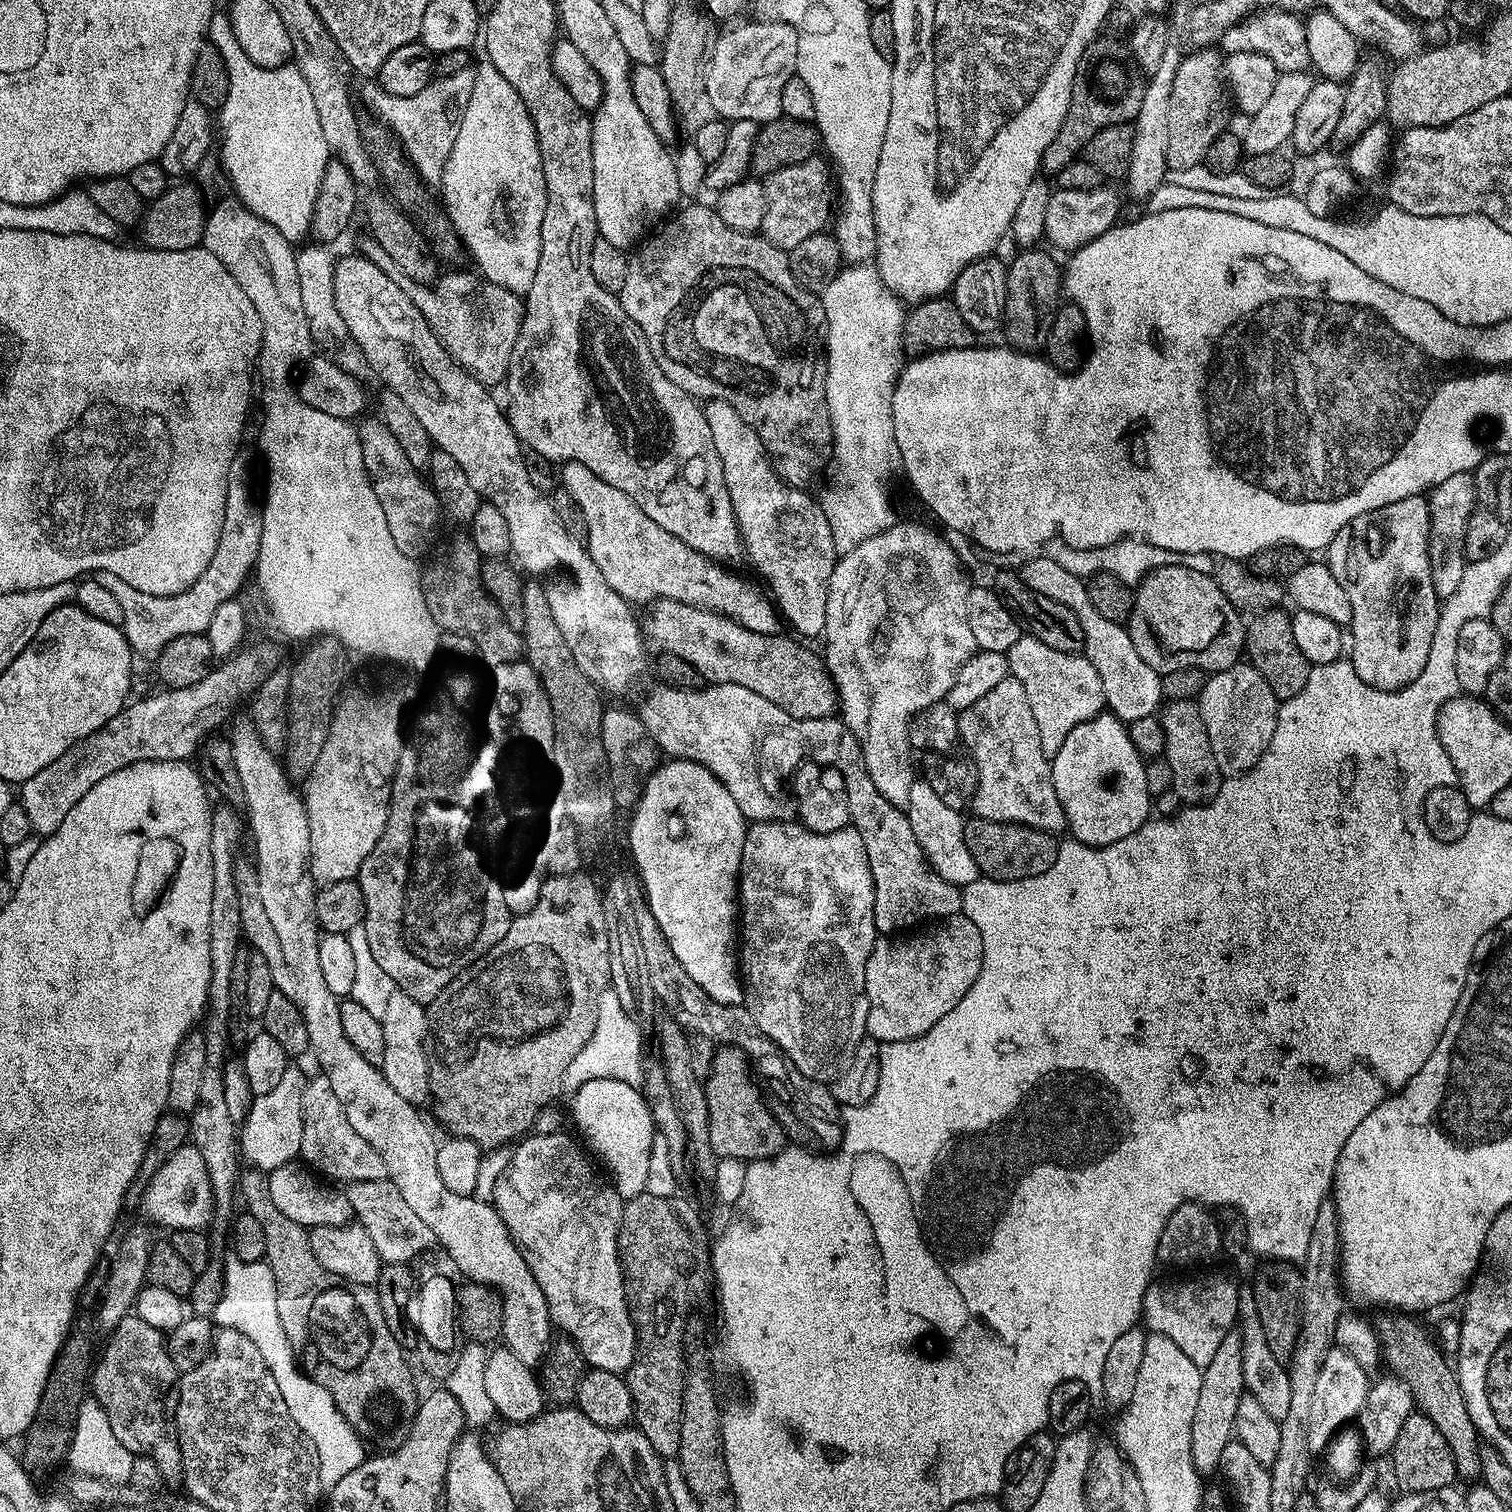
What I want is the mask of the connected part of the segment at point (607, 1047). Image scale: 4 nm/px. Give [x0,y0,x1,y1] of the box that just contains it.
[564,990,664,1090]

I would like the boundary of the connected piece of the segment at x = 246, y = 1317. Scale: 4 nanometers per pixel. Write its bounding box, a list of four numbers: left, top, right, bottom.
[210,1254,365,1490]

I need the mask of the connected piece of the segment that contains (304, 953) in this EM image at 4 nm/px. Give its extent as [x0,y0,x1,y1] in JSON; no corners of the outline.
[230,723,554,1366]

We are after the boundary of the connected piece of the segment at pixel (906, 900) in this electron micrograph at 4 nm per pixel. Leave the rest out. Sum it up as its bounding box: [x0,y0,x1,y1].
[857,800,964,934]

